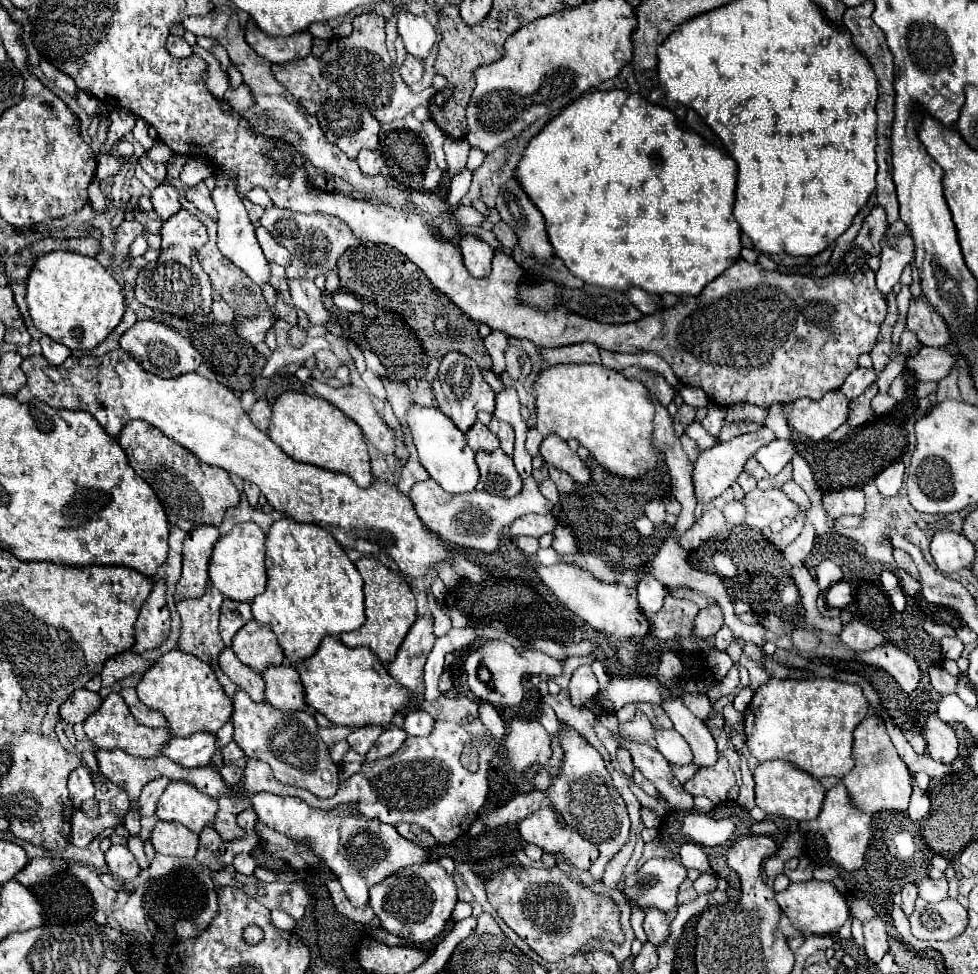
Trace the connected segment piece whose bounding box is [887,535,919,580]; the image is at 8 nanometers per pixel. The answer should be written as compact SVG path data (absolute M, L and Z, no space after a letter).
M890 535L889 542L887 542L887 546L891 546L891 558L893 558L893 564L895 564L895 568L893 568L893 570L891 571L897 572L897 570L899 569L905 570L905 572L907 572L907 574L911 574L911 576L913 576L915 580L919 580L919 570L917 570L915 562L911 560L911 556L909 556L909 554L905 554L905 550L899 550L899 548L895 548L895 550L893 550Z

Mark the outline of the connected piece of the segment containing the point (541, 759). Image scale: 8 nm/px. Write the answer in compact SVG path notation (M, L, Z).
M513 720L503 744L509 752L509 762L515 770L523 770L537 762L543 766L543 774L539 774L539 780L543 780L545 788L549 786L551 780L547 776L547 764L551 760L551 738L537 720Z

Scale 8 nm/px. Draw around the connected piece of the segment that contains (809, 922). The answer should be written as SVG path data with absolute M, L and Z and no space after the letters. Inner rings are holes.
M807 880L807 882L791 882L787 890L777 894L777 904L781 906L783 914L791 920L793 928L797 928L803 934L833 934L837 932L845 920L849 918L849 908L845 898L835 890L831 882L819 882L819 880Z

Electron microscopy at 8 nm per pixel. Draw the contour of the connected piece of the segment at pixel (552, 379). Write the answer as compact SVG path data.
M563 364L543 368L533 386L537 398L537 426L529 430L525 442L533 458L539 456L541 440L547 434L557 434L561 438L575 438L605 470L621 478L637 480L659 464L665 464L671 472L675 496L683 506L677 520L685 524L695 522L697 502L691 486L693 462L681 448L667 408L663 408L639 380L629 380L621 372L597 364Z

